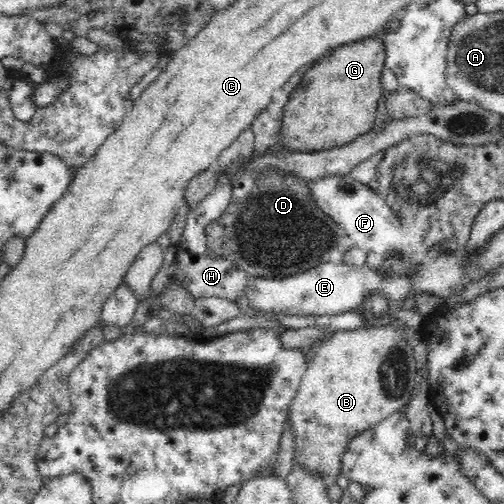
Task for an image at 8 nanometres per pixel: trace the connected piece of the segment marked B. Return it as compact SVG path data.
M380 325L333 331L321 341L321 345L316 347L314 358L308 363L308 370L301 378L296 396L288 406L290 428L295 438L292 462L312 473L312 476L324 480L333 476L336 479L342 476L343 456L353 438L397 410L404 411L416 393L414 388L420 384L421 377L413 346L408 345L407 333L394 325Z

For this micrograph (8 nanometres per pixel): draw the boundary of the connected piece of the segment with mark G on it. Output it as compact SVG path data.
M381 35L334 47L331 53L320 57L296 85L288 101L284 103L280 130L277 131L284 149L294 153L314 153L334 149L354 142L358 137L372 131L378 100L384 94L381 76L385 60L386 51Z

